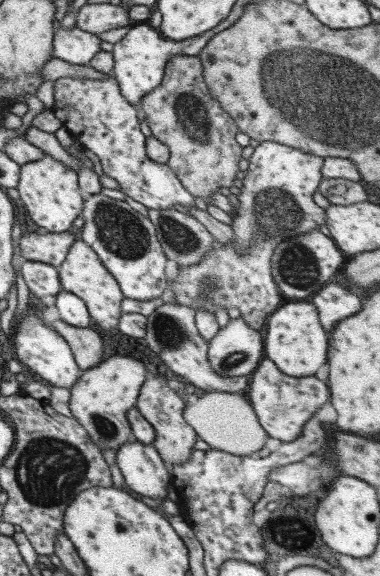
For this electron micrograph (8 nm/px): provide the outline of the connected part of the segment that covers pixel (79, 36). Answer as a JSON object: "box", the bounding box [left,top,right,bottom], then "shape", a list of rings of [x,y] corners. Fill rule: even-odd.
{"box":[52,29,101,65],"shape":[[[62,29],[53,31],[52,58],[58,58],[76,65],[87,64],[89,59],[99,52],[101,40],[97,35],[80,29]]]}

